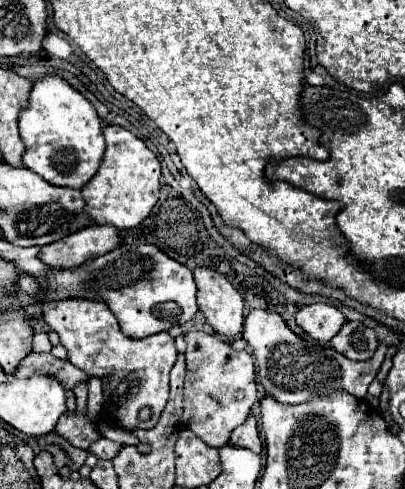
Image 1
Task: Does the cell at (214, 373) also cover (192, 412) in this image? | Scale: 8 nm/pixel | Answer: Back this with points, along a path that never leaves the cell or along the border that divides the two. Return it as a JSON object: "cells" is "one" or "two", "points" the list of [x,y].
{"cells":"one","points":[[201,396]]}

